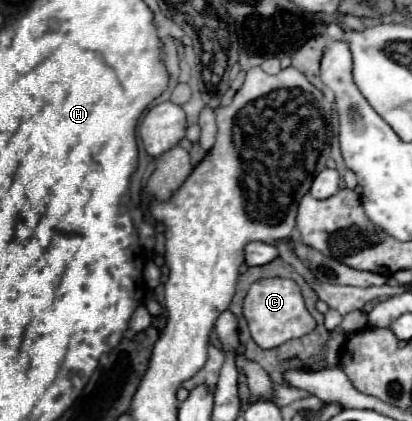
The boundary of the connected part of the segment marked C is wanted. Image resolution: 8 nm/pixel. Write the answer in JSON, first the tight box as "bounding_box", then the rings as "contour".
{"bounding_box":[244,278,316,348],"contour":[[[262,278],[256,280],[244,300],[244,316],[248,320],[248,328],[252,334],[252,340],[260,348],[276,348],[288,340],[300,338],[314,330],[316,322],[310,316],[310,312],[304,306],[302,292],[294,280],[286,278]]]}

